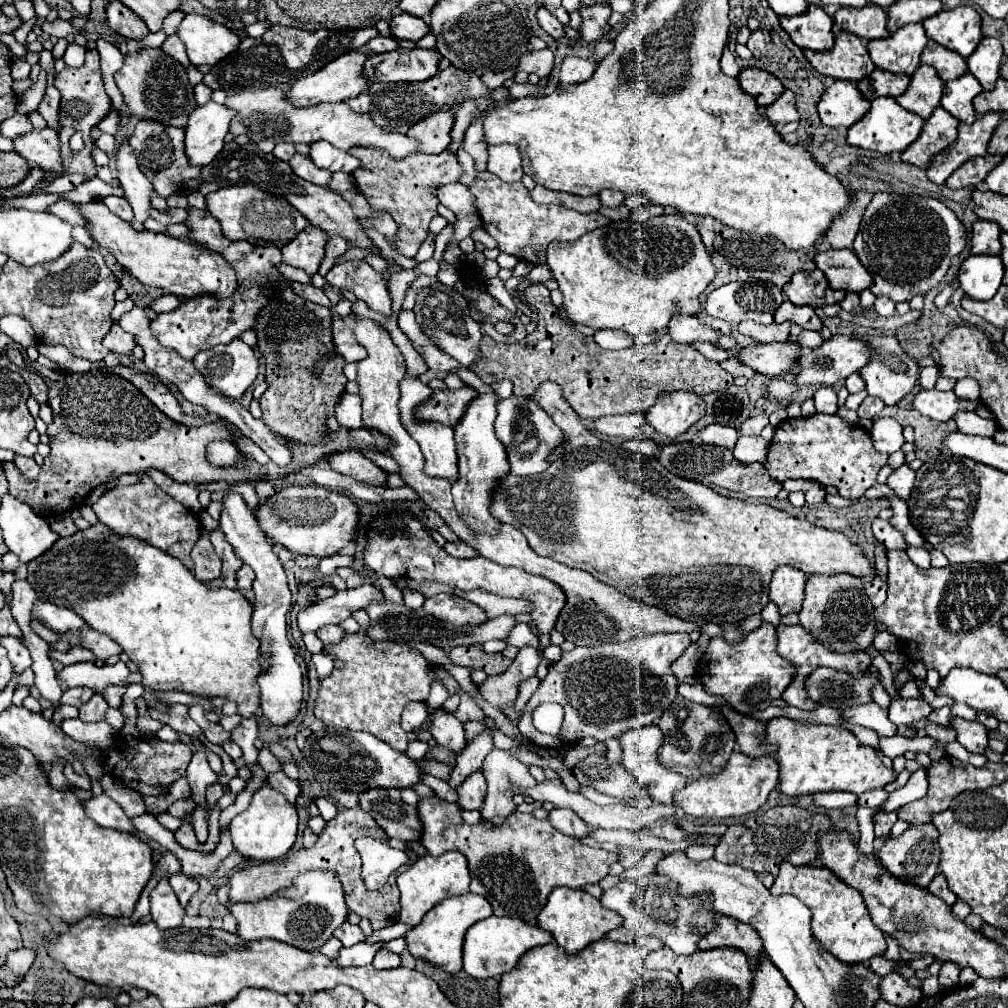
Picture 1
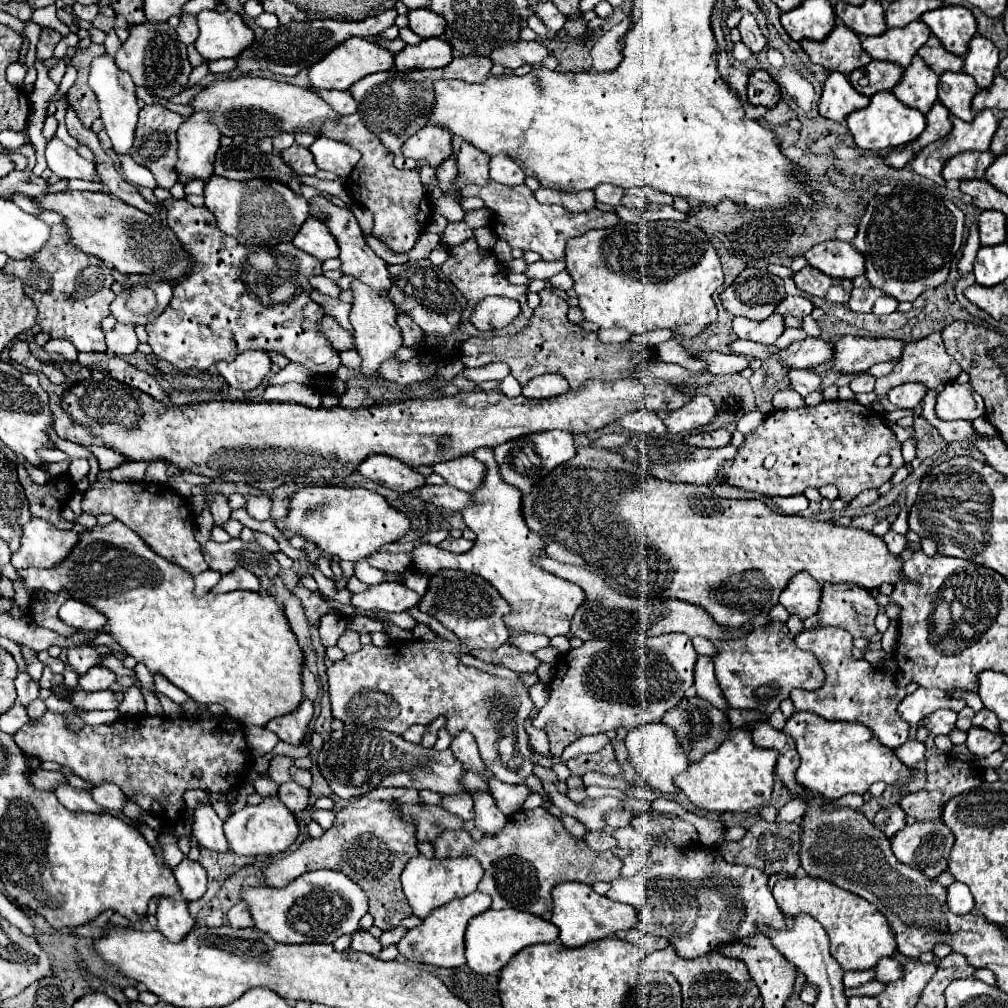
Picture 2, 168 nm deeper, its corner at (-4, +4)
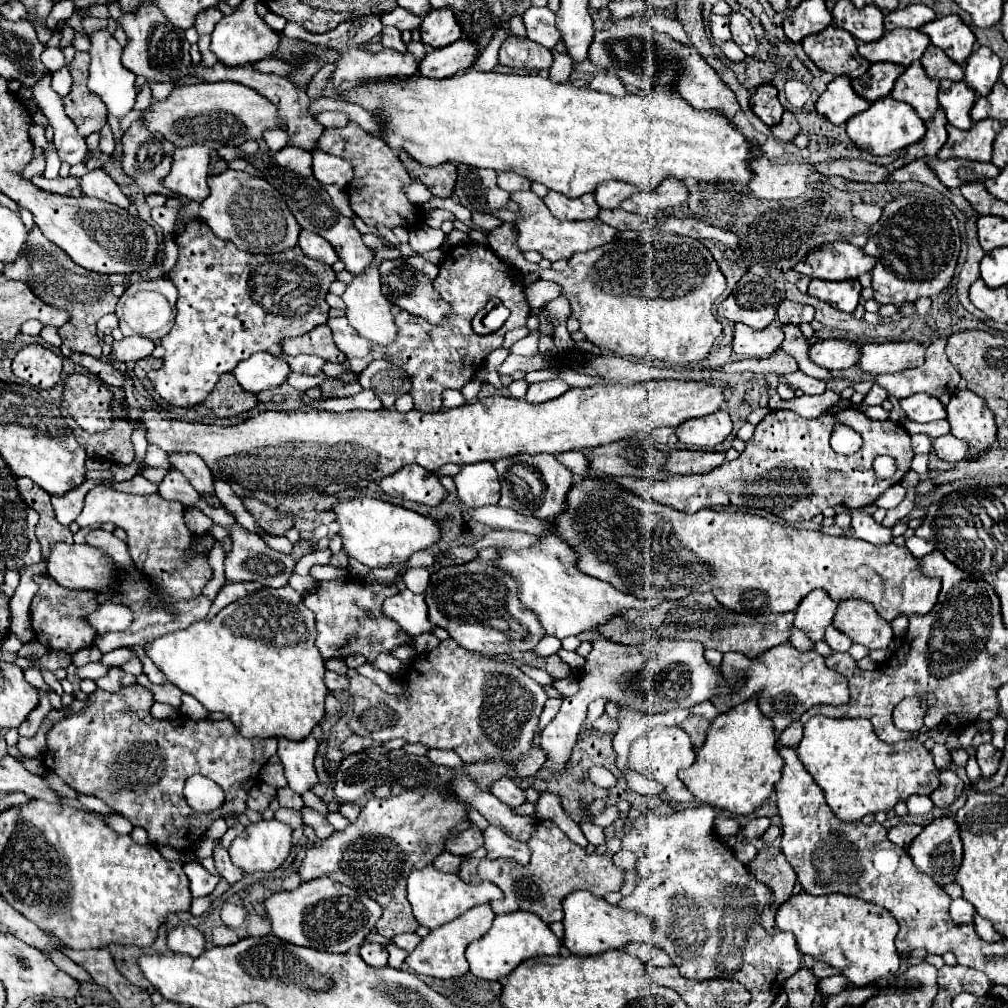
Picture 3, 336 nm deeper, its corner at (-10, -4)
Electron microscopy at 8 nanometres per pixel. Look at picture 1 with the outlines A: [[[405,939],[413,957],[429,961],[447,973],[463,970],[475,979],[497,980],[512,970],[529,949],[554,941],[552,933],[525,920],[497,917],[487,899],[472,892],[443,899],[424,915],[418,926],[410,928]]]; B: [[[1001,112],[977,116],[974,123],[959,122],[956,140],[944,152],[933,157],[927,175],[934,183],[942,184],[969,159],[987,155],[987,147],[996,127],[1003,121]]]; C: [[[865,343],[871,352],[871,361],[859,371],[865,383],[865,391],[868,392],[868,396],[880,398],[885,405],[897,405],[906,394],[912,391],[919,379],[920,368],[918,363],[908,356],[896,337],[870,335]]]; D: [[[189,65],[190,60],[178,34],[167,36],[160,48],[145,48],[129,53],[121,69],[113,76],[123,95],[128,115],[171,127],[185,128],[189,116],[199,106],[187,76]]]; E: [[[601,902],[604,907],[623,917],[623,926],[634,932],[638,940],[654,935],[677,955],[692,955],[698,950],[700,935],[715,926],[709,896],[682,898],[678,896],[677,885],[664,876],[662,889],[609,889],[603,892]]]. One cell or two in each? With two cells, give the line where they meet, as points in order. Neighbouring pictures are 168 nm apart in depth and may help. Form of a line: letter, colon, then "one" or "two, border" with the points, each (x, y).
A: two, border (493, 914), (477, 920), (465, 931), (462, 942), (463, 969)
B: one
C: one
D: two, border (159, 49), (162, 49), (186, 68)
E: one

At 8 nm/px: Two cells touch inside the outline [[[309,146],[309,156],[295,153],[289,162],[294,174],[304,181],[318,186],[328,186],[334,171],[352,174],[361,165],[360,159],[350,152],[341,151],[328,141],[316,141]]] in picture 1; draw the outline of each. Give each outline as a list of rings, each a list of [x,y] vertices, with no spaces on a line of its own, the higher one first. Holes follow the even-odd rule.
[[[324,140],[316,141],[310,146],[309,157],[316,167],[335,172],[352,174],[361,165],[360,159],[351,155],[350,152],[341,151],[332,143]]]
[[[295,153],[294,156],[290,158],[289,165],[297,177],[301,177],[304,181],[314,183],[318,186],[328,186],[332,179],[333,171],[316,167],[309,156]]]

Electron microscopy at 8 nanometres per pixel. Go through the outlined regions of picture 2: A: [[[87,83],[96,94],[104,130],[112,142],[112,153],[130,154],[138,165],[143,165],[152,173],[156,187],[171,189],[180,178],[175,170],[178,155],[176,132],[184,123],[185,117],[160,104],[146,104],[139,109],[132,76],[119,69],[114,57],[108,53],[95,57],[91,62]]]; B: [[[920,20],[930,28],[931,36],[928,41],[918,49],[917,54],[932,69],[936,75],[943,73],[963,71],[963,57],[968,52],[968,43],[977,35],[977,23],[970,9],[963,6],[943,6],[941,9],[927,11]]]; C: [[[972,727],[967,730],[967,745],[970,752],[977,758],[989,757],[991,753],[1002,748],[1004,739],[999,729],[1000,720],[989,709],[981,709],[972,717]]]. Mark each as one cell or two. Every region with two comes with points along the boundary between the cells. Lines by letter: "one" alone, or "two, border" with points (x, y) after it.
A: two, border (140, 109), (135, 124), (130, 154)
B: two, border (931, 34), (946, 49), (962, 57)
C: two, border (972, 726), (986, 729), (999, 732)

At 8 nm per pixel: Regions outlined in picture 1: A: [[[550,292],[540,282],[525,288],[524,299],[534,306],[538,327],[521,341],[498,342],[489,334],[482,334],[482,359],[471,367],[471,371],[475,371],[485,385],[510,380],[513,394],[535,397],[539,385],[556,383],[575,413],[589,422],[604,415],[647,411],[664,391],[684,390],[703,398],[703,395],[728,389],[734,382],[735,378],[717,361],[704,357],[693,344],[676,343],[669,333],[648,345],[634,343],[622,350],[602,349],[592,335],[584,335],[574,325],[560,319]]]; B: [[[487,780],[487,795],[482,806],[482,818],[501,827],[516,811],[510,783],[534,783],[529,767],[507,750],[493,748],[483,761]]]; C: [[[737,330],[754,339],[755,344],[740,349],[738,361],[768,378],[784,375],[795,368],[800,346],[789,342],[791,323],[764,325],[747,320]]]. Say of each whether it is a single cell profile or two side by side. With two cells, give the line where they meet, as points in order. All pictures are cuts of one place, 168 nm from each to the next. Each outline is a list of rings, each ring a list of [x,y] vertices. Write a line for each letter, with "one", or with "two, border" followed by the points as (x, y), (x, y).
A: one
B: one
C: two, border (788, 341), (771, 343), (755, 342)

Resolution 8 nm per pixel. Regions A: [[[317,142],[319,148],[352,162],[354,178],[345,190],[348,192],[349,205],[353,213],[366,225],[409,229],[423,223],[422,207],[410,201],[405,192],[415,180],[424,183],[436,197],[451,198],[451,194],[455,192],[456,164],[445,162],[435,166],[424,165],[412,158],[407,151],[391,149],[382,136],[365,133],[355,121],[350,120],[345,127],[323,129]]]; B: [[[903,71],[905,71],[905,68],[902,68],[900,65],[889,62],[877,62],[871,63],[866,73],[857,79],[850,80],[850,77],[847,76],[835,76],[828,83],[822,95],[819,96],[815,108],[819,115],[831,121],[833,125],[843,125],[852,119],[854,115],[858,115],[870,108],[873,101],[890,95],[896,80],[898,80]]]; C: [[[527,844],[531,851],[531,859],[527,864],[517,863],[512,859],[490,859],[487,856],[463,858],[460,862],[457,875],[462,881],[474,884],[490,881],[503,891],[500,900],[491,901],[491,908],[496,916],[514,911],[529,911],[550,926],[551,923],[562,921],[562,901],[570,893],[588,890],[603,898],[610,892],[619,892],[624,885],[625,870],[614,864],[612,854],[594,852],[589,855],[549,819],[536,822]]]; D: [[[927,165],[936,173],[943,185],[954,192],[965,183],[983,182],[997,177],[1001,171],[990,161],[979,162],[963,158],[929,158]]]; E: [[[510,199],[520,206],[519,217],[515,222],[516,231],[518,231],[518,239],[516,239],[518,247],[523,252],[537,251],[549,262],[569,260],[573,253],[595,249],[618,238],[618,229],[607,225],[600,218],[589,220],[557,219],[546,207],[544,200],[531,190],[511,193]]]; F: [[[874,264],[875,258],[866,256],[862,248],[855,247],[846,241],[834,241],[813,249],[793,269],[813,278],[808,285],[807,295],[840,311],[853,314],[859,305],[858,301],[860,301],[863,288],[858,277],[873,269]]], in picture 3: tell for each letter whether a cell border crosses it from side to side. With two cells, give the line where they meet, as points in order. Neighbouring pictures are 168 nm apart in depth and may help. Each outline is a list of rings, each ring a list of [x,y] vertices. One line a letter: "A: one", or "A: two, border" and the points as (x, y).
A: two, border (397, 151), (397, 156), (403, 167), (415, 179)
B: two, border (851, 80), (850, 84), (853, 90), (871, 102)
C: one
D: one
E: one
F: two, border (813, 278), (825, 280), (857, 279)

